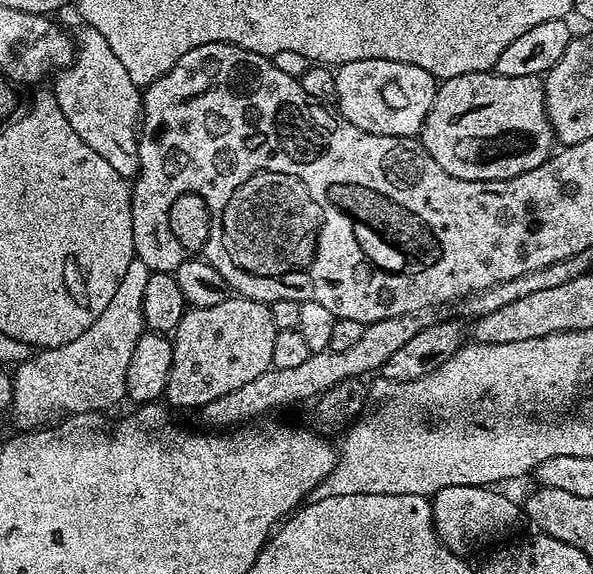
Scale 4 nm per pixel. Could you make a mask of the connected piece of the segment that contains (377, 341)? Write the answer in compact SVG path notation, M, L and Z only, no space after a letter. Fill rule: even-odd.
M435 310L419 311L417 315L403 315L402 317L386 317L382 321L374 321L365 326L361 339L350 349L334 353L333 351L312 352L304 364L295 369L268 368L252 381L248 381L239 389L234 389L225 396L215 398L206 406L199 408L198 415L203 426L212 429L226 429L251 422L254 417L264 414L298 401L313 400L328 388L338 382L367 377L371 371L379 372L384 362L390 358L414 333L434 325L438 321Z

